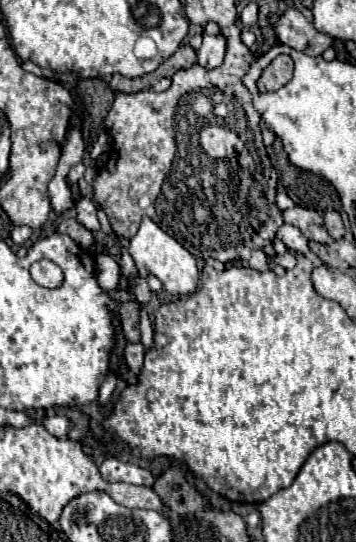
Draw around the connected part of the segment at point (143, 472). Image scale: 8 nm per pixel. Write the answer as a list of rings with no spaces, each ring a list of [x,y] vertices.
[[[118,460],[118,480],[130,482],[130,484],[140,484],[140,486],[152,486],[154,484],[154,476],[150,470],[140,468],[136,464],[120,462],[120,460]]]

